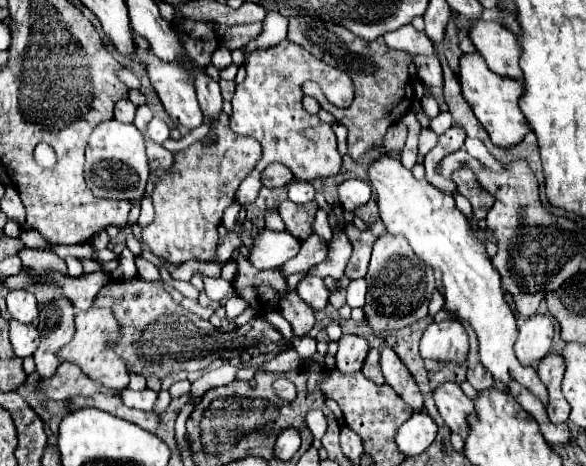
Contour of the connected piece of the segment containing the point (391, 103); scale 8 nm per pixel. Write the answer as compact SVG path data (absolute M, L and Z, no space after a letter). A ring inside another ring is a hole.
M292 17L288 25L288 41L298 43L314 57L320 57L332 67L344 69L356 87L354 103L348 109L336 109L330 105L322 105L330 111L336 121L348 127L348 155L354 161L362 161L362 155L378 145L382 145L384 135L390 125L394 125L400 117L404 117L414 101L414 91L410 83L408 63L412 57L402 51L388 49L384 39L378 37L376 41L364 41L344 29L342 25L310 21L308 17Z

